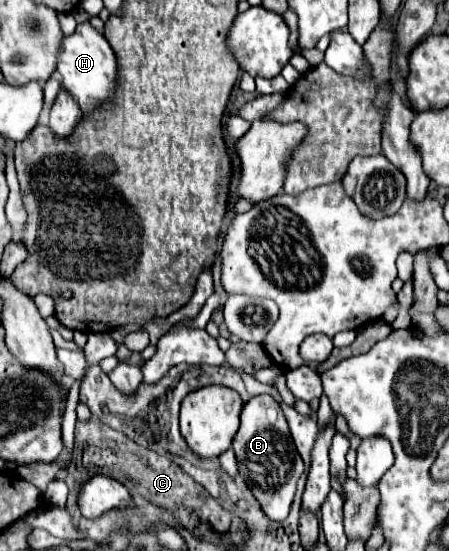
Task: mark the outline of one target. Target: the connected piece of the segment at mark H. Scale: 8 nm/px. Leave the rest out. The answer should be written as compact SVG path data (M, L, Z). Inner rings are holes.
M80 23L72 35L62 39L56 71L62 75L62 87L76 97L84 113L92 113L94 107L104 99L110 99L116 89L116 55L106 37L98 33L90 23Z

